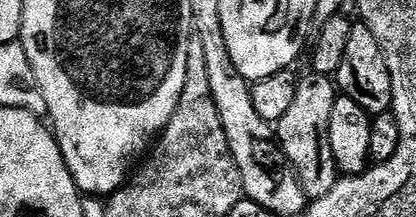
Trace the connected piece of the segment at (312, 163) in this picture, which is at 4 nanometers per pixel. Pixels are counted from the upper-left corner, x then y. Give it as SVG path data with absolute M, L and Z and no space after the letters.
M304 72L304 76L298 77L293 104L277 122L277 139L308 197L318 198L329 194L337 179L333 146L329 146L329 114L333 114L337 84L325 74Z

